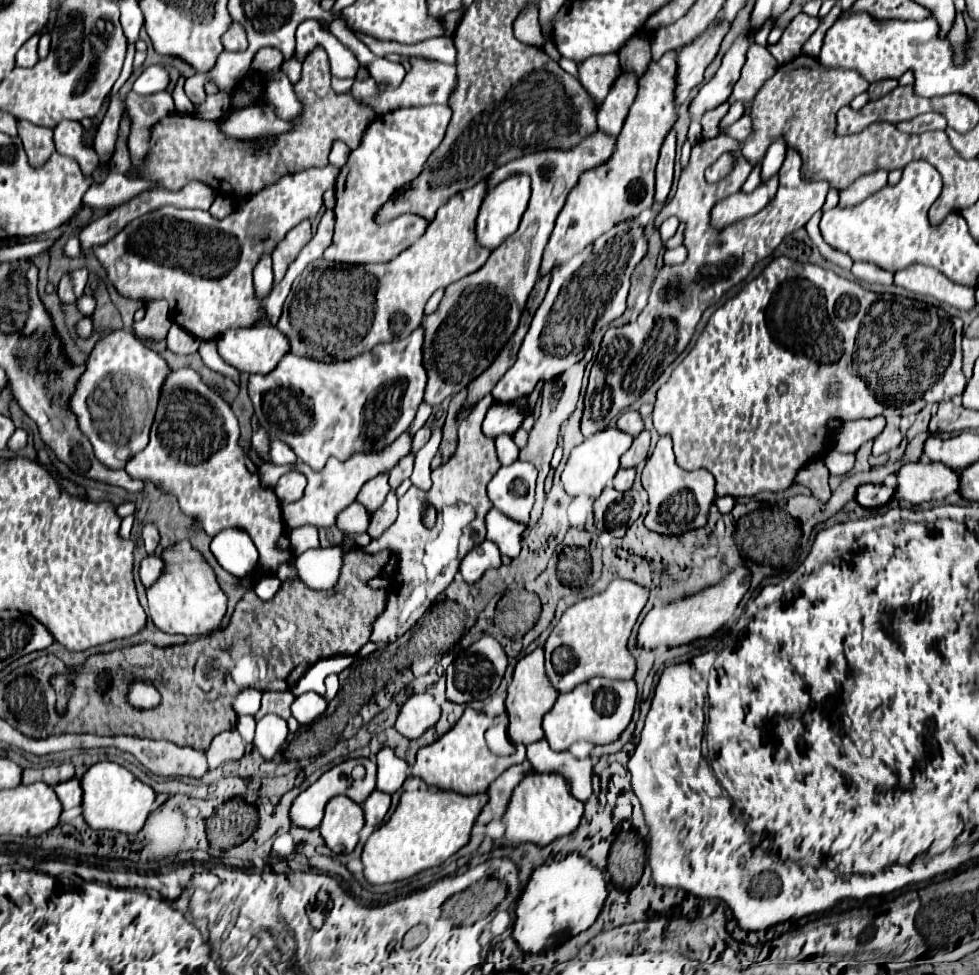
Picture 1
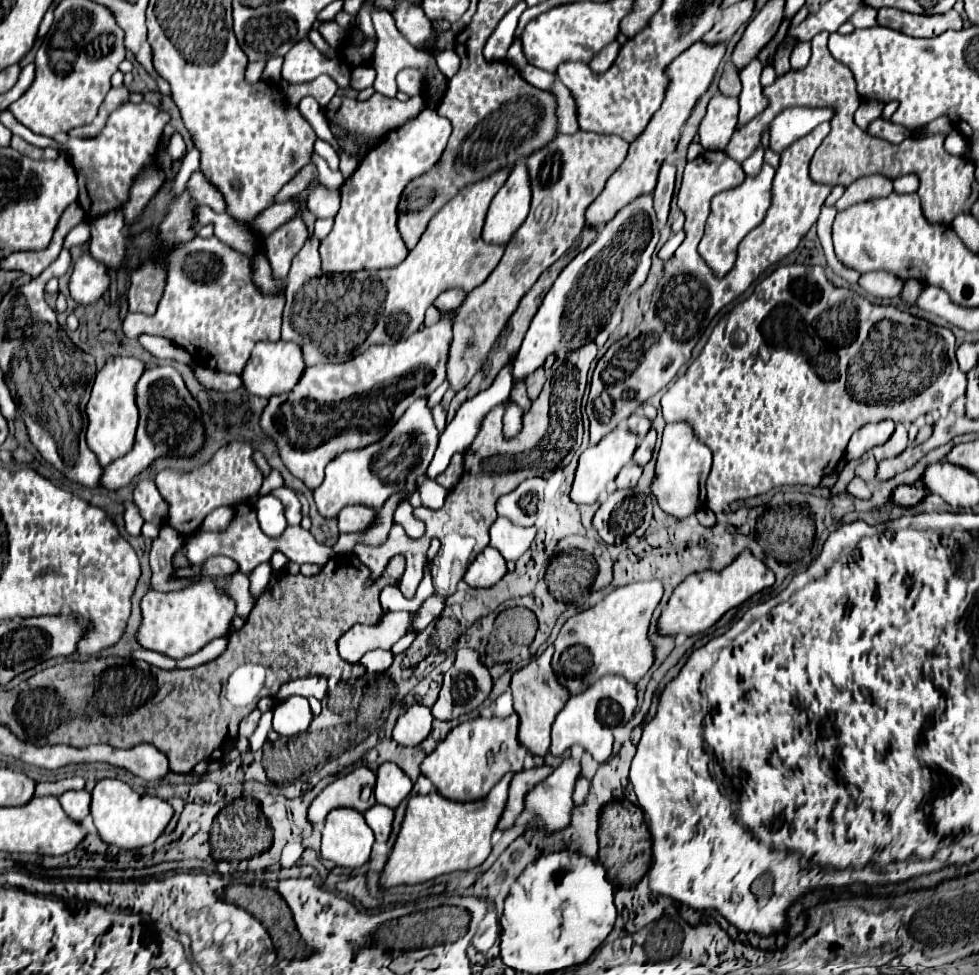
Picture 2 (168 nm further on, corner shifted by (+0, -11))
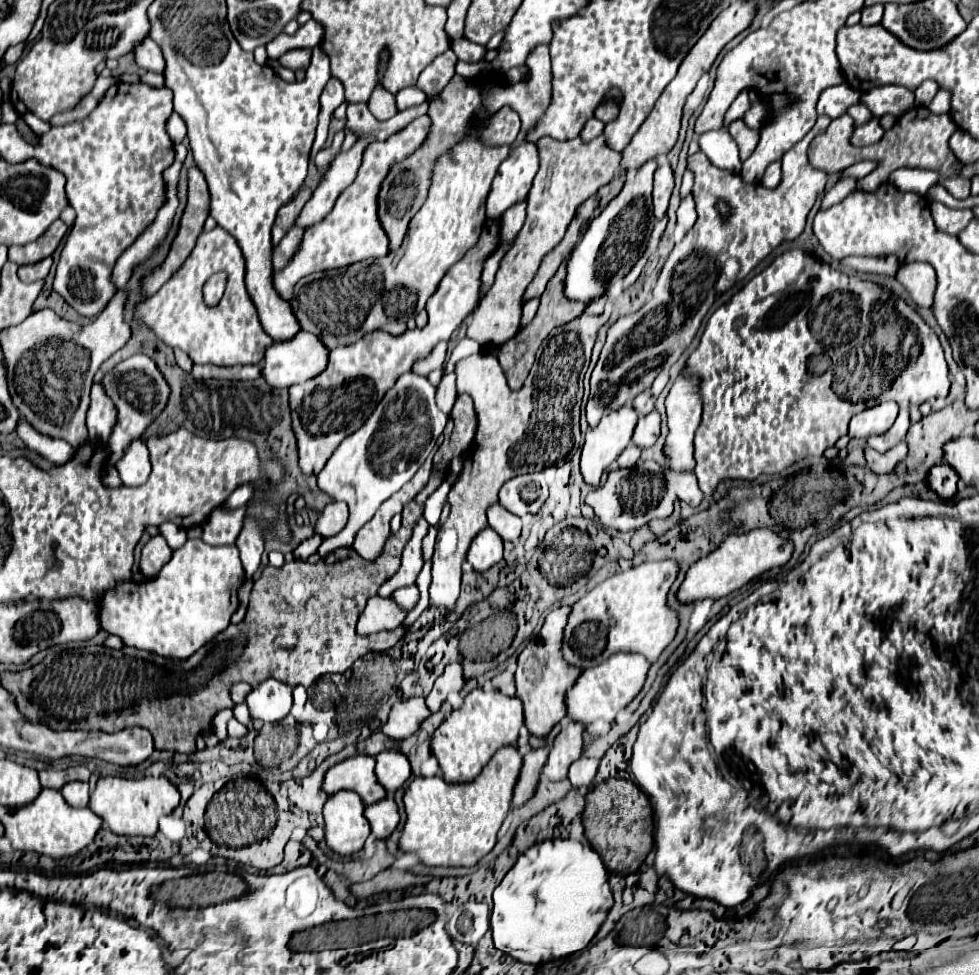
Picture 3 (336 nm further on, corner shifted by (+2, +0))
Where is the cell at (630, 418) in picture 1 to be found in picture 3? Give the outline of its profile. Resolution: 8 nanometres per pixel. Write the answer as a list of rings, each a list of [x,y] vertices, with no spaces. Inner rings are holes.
[[[649,390],[641,392],[641,394],[633,400],[633,408],[635,408],[635,412],[637,412],[639,416],[649,414],[649,412],[653,410],[653,398],[651,398],[651,392],[649,392]]]

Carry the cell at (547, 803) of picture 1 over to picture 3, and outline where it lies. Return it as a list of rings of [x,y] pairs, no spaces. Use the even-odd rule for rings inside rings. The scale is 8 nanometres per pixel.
[[[567,722],[561,734],[555,738],[549,760],[543,772],[551,778],[551,782],[559,782],[567,778],[569,766],[581,758],[583,750],[583,726],[579,722]]]

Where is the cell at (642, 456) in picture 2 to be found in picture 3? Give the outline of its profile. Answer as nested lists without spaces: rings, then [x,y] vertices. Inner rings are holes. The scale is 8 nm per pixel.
[[[653,410],[651,414],[647,416],[641,416],[639,422],[637,422],[637,428],[635,428],[635,434],[633,434],[633,444],[639,446],[641,450],[645,448],[651,448],[659,436],[659,412]]]

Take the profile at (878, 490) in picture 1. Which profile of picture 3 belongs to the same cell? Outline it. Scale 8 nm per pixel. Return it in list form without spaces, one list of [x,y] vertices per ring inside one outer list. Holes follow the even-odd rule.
[[[937,464],[927,474],[927,488],[933,490],[939,498],[951,498],[957,490],[957,480],[953,468],[947,468],[947,464]]]

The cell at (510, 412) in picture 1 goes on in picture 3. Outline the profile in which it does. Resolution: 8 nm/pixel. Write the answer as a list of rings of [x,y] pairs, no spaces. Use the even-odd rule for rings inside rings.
[[[606,292],[605,294],[603,294],[603,296],[599,297],[597,300],[590,303],[584,310],[583,314],[599,315],[603,313],[608,298],[609,298],[609,293]]]

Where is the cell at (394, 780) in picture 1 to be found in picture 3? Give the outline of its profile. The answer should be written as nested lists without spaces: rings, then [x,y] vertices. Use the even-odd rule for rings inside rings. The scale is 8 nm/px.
[[[381,752],[377,756],[377,766],[375,766],[375,776],[377,782],[387,790],[387,794],[395,794],[397,788],[401,788],[407,778],[411,776],[411,766],[409,760],[403,752]]]

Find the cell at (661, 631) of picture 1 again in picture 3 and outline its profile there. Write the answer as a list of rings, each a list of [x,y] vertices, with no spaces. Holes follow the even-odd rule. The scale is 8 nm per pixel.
[[[765,528],[751,530],[751,532],[741,534],[741,536],[735,536],[735,534],[727,536],[725,542],[717,550],[699,558],[695,564],[689,566],[685,580],[679,586],[675,598],[681,604],[701,602],[707,598],[721,600],[721,598],[729,596],[731,592],[743,588],[755,576],[761,576],[763,572],[767,572],[771,568],[783,566],[789,560],[791,550],[793,550],[791,544],[787,544],[785,540],[779,540],[779,536],[775,536],[771,530],[765,530]]]

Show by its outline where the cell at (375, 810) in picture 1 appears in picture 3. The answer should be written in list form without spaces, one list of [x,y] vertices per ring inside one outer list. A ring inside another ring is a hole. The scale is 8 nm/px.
[[[385,796],[383,800],[369,804],[365,808],[365,818],[371,824],[371,832],[375,838],[389,838],[389,834],[397,828],[399,824],[399,812],[393,796]]]

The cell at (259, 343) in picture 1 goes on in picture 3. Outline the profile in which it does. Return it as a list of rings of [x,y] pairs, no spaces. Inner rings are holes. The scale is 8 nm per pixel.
[[[299,330],[293,338],[285,342],[273,342],[271,346],[265,348],[265,356],[261,360],[261,376],[267,380],[267,384],[275,388],[289,388],[291,384],[315,378],[319,372],[323,372],[325,366],[327,366],[327,348],[323,348],[323,342],[317,336]]]

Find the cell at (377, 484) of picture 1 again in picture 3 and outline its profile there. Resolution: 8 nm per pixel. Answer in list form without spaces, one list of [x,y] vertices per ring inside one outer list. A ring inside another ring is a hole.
[[[331,502],[321,512],[321,518],[315,524],[315,532],[319,532],[323,538],[331,538],[337,532],[343,530],[343,526],[349,520],[349,508],[343,502]]]

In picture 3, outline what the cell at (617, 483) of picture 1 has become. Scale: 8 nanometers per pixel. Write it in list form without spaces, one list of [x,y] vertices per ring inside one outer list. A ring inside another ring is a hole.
[[[629,444],[629,446],[623,450],[623,454],[619,456],[617,464],[619,464],[619,468],[633,468],[633,466],[637,464],[639,456],[641,456],[641,449],[635,448],[635,444]]]

